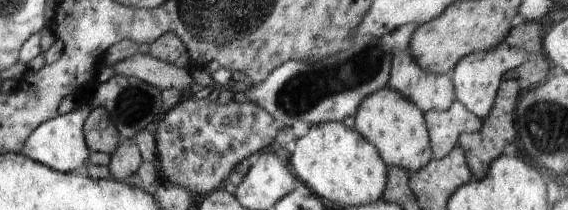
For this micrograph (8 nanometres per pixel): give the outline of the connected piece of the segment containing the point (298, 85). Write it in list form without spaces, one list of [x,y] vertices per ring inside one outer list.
[[[382,37],[369,43],[347,44],[343,51],[327,57],[325,61],[305,63],[297,60],[285,61],[261,83],[251,84],[246,95],[273,119],[277,131],[291,128],[296,121],[310,125],[342,122],[345,117],[355,115],[359,105],[371,93],[388,87],[393,50]]]

